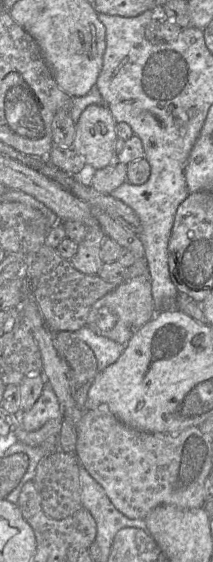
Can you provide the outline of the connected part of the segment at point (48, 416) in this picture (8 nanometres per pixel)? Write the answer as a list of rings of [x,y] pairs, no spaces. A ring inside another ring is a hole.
[[[46,383],[41,396],[34,406],[19,414],[21,426],[25,431],[39,430],[49,420],[62,420],[62,410],[58,398],[49,383]]]

